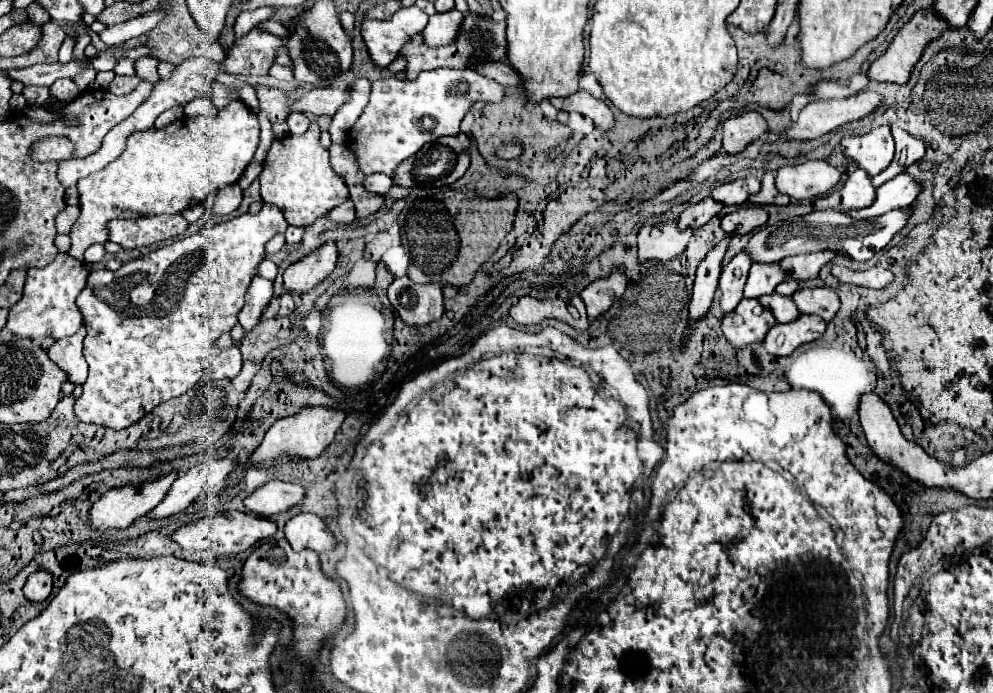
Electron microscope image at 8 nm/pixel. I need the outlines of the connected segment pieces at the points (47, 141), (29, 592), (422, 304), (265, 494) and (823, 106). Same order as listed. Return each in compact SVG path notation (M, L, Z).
M44 138L42 142L34 144L34 158L38 160L68 160L70 158L70 150L74 150L74 146L70 146L70 142L66 142L64 138Z
M46 570L34 572L24 586L24 596L30 602L44 602L50 596L50 592L52 592L52 574Z
M408 276L388 286L388 300L406 326L426 326L444 314L442 288L438 284L414 284Z
M272 480L266 482L262 488L254 490L250 496L246 496L244 504L248 512L258 514L258 516L272 516L286 512L300 504L304 500L304 488L294 482L282 482L282 480Z
M860 92L846 100L814 100L808 102L798 122L792 124L792 128L784 134L786 138L820 138L832 130L836 130L842 124L862 120L864 116L870 116L880 108L884 98L878 92Z

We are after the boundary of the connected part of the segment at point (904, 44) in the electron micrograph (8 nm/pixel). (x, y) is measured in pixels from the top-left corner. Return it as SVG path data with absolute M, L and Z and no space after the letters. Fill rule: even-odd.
M920 10L912 16L912 20L896 34L896 38L892 40L892 44L888 46L888 50L876 60L872 62L872 66L868 68L866 76L870 80L876 80L876 82L894 82L894 84L906 84L910 80L910 72L914 70L914 66L918 64L918 60L922 58L922 52L924 48L932 42L932 40L938 40L942 36L942 32L948 28L948 24L938 18L932 10Z

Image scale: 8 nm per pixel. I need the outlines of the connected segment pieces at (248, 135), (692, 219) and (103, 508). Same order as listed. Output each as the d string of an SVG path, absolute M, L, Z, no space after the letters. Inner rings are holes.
M232 102L218 116L206 118L180 118L164 128L152 128L146 132L136 132L126 140L126 150L110 162L102 172L90 174L78 182L80 190L80 218L74 226L70 256L82 258L84 250L92 244L106 242L106 222L110 218L130 218L130 216L154 216L154 214L178 214L190 206L202 204L222 186L234 184L246 166L250 164L260 142L260 124L256 114L244 102Z
M704 198L702 202L688 206L680 218L678 218L678 230L686 230L686 228L700 228L704 224L708 224L716 214L720 214L722 204L720 202L712 202L712 198Z
M176 474L156 478L142 486L122 486L106 492L88 512L88 522L94 530L122 530L136 518L146 516L166 496Z

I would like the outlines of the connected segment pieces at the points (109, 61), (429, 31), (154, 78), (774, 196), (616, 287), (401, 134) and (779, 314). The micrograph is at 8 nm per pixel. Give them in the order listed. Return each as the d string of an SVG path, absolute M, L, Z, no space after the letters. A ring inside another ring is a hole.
M102 52L98 58L92 58L90 64L94 66L96 72L102 72L102 70L112 70L116 66L118 58L112 54L112 52Z
M450 10L448 14L434 14L428 20L428 26L422 30L422 42L430 48L454 44L458 38L462 20L464 20L464 14L460 14L458 10Z
M142 56L136 60L134 68L136 68L136 76L142 80L142 82L158 82L158 70L156 70L158 62L150 56Z
M764 172L762 176L762 190L754 196L748 198L748 204L752 206L786 206L790 202L790 198L786 198L784 194L778 194L776 186L774 186L774 174L772 172Z
M612 272L606 280L596 280L590 286L586 286L580 294L584 300L588 322L592 324L598 316L606 314L608 308L624 294L626 290L626 276L622 272Z
M468 68L424 70L416 80L376 80L372 82L368 106L348 133L348 150L356 156L364 174L382 172L392 176L396 166L414 156L424 144L440 136L456 136L464 114L474 102L500 102L502 98L504 86Z
M766 294L760 298L762 300L762 306L766 306L768 310L772 310L772 314L776 316L776 320L780 324L786 324L786 322L792 322L794 318L798 318L798 308L792 300L792 296L780 296L780 294Z

